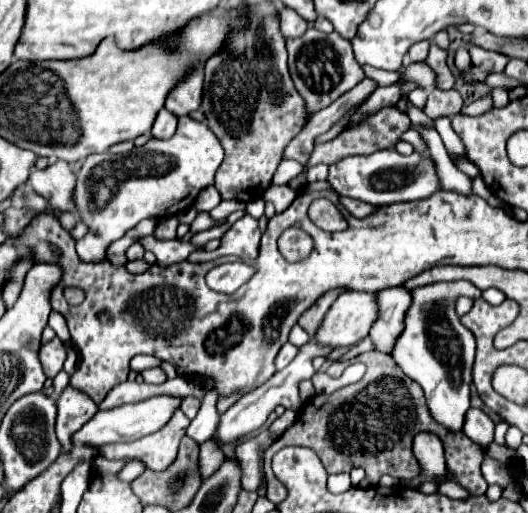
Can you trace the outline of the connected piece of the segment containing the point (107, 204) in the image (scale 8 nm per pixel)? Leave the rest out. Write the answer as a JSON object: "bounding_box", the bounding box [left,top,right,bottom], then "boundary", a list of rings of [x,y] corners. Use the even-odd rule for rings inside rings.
{"bounding_box":[73,116,223,262],"boundary":[[[181,116],[181,118],[179,118],[177,132],[175,132],[171,138],[167,138],[167,140],[159,140],[159,138],[153,138],[153,136],[151,136],[151,138],[147,140],[147,144],[143,144],[141,148],[133,148],[133,150],[127,152],[127,154],[101,152],[101,154],[91,154],[91,156],[87,156],[85,162],[83,162],[83,166],[81,166],[81,170],[79,170],[79,174],[77,174],[77,186],[75,186],[75,192],[73,192],[73,202],[75,202],[75,208],[77,208],[77,212],[79,212],[79,218],[81,218],[81,222],[85,222],[87,228],[89,228],[89,232],[87,232],[83,238],[77,240],[77,254],[79,254],[79,258],[81,258],[83,262],[101,262],[101,260],[107,258],[107,248],[109,248],[109,244],[111,244],[113,240],[119,240],[129,228],[137,226],[141,220],[145,220],[145,218],[159,218],[159,220],[161,220],[161,218],[167,218],[167,216],[185,212],[185,210],[191,206],[191,198],[193,198],[193,202],[195,202],[195,198],[199,196],[199,192],[201,192],[203,188],[207,188],[207,186],[213,184],[213,176],[215,176],[217,168],[221,166],[221,162],[223,162],[223,148],[221,148],[221,144],[219,144],[217,136],[213,134],[213,130],[211,130],[205,122],[197,122],[197,120],[193,120],[191,116]]]}

